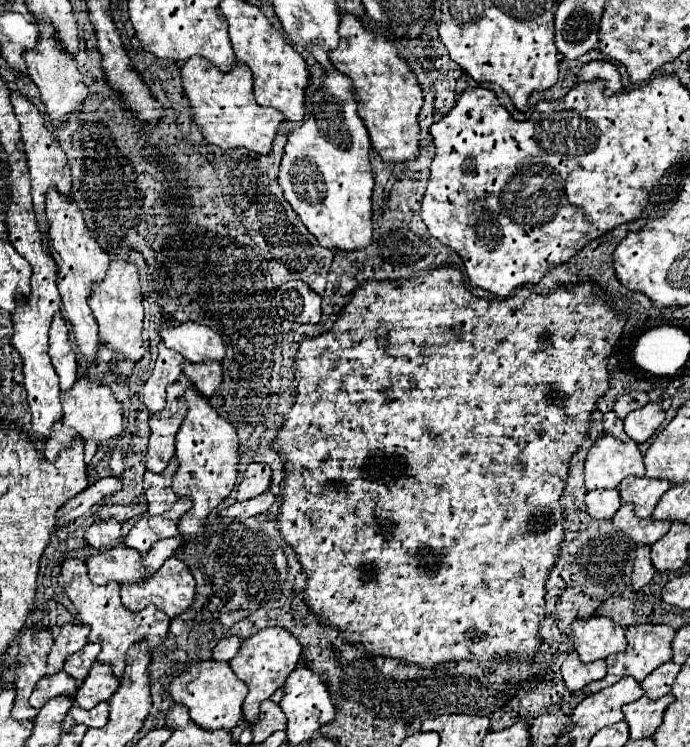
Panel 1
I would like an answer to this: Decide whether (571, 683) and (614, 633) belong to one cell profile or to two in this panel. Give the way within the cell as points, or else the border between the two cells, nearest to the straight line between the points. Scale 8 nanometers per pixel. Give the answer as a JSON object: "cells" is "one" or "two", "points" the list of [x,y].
{"cells":"two","points":[[574,651],[577,652],[579,658],[586,663],[594,662],[595,660],[605,659]]}

